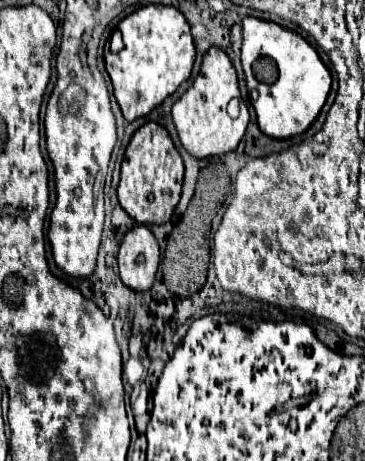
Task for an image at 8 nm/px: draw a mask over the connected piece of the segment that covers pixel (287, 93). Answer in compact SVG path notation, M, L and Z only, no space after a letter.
M244 17L242 27L242 65L260 131L274 139L304 133L326 103L332 85L330 71L316 49L298 33L256 17Z

